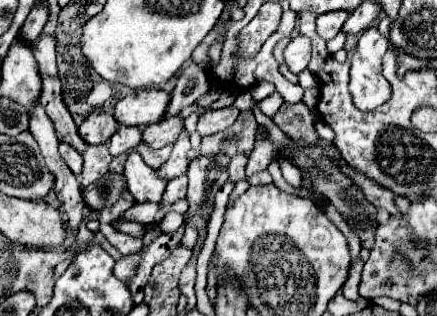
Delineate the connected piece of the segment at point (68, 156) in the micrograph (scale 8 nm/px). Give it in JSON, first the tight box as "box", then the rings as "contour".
{"box":[59,143,83,175],"contour":[[[59,143],[59,153],[61,153],[63,161],[69,165],[69,169],[71,169],[75,175],[79,175],[79,169],[81,169],[81,165],[83,165],[81,155],[79,155],[71,145],[67,145],[67,143]]]}

